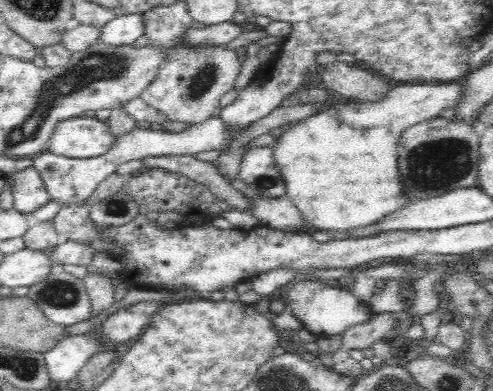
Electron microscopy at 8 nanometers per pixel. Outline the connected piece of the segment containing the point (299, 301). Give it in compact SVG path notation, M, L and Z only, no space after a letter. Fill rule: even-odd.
M304 278L297 279L287 287L287 290L287 304L290 305L294 316L301 322L303 328L318 337L334 336L370 320L369 305L360 303L347 287L333 287L318 279Z

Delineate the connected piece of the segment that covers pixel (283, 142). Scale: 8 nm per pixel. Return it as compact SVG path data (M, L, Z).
M460 81L400 84L392 84L390 90L378 100L340 104L330 110L320 111L306 120L289 123L281 128L280 136L274 138L271 144L272 159L284 179L285 197L314 228L336 231L370 226L409 203L402 194L402 184L398 178L398 140L411 126L454 108L460 98L462 85Z

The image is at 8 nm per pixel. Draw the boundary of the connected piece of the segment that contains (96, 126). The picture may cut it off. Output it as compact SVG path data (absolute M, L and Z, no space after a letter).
M95 116L68 118L56 125L48 151L66 158L94 158L110 150L115 139L108 125Z

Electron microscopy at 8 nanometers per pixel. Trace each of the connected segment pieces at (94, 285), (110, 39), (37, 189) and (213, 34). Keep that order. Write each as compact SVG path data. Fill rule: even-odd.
M87 273L86 277L83 278L83 283L86 287L86 292L88 293L88 299L90 299L90 316L86 318L86 320L90 318L96 318L100 313L107 311L116 301L116 295L114 295L114 286L112 285L112 279L103 276L102 273L99 275L94 275L94 273Z
M140 13L133 15L119 14L114 20L106 23L100 30L100 38L105 46L130 46L144 34L144 25Z
M34 167L16 171L10 183L14 209L23 215L30 214L49 202L48 191L44 189L44 183Z
M228 21L206 28L191 28L183 36L183 40L188 47L199 47L200 44L222 44L226 45L232 40L236 40L244 31L241 24Z

